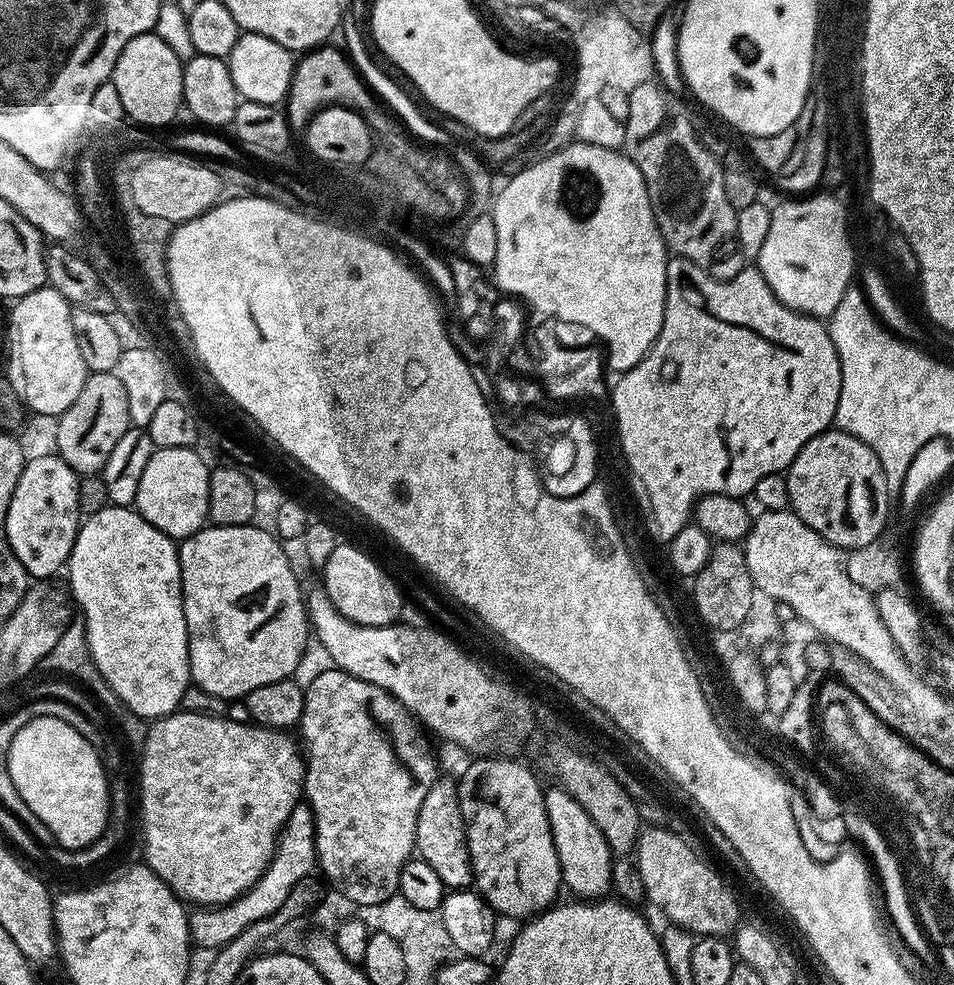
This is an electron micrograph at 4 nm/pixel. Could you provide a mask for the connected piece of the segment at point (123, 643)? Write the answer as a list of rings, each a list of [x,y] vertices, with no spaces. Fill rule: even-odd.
[[[109,506],[81,523],[66,565],[67,572],[72,583],[71,595],[79,611],[80,608],[84,611],[82,628],[86,633],[86,648],[88,644],[92,655],[91,663],[116,692],[125,709],[145,718],[159,718],[177,711],[192,674],[188,665],[188,631],[177,541],[162,534],[158,526],[150,526],[135,507]]]

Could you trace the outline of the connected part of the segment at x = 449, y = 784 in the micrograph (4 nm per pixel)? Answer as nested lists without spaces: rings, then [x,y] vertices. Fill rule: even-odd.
[[[438,778],[426,790],[426,798],[422,798],[422,810],[418,810],[418,826],[416,827],[415,855],[442,878],[445,889],[468,890],[473,887],[473,872],[468,849],[468,831],[464,825],[464,815],[460,805],[460,789],[457,781]]]

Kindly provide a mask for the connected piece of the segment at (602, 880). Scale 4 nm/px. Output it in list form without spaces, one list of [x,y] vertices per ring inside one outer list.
[[[553,786],[551,789],[549,787],[544,794],[544,805],[554,838],[558,862],[561,864],[563,887],[577,892],[575,895],[580,898],[603,897],[612,887],[611,870],[614,853],[609,848],[602,830],[594,826],[590,814],[582,810],[580,803],[565,788]]]

